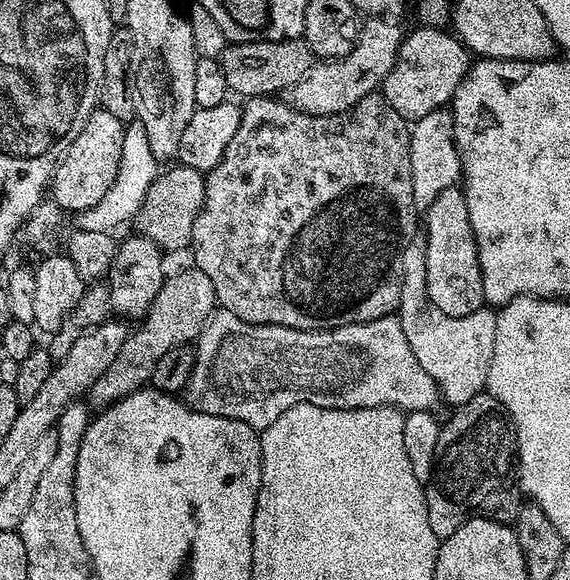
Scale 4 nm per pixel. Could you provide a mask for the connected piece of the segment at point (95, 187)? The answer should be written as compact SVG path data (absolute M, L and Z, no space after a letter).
M102 106L96 107L89 114L85 126L81 126L81 134L73 138L69 150L57 161L54 173L49 181L49 196L64 213L78 214L89 210L89 206L97 206L109 186L113 186L113 178L117 178L117 170L121 166L121 146L125 146L124 121L113 118Z

